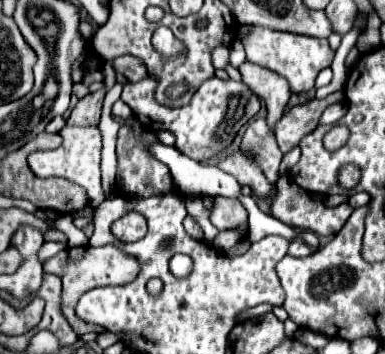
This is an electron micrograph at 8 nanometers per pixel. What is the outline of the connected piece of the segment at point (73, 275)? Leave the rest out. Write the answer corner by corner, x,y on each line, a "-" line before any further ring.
77,246
77,248
65,248
59,254
55,254
53,258
49,258
43,264
43,272
51,272
51,274
57,274
61,278
61,282
63,282
63,288
61,288
61,314
65,316
65,320
69,322
73,332
81,338
87,332
105,332
105,328
101,328
97,324
87,324
81,318
77,318
75,306
77,306
79,298
87,290
93,290
97,286
121,286
121,284
127,284
127,282
135,280
137,272
139,272
139,266
137,266
137,260
125,256
115,246
101,246
101,248

